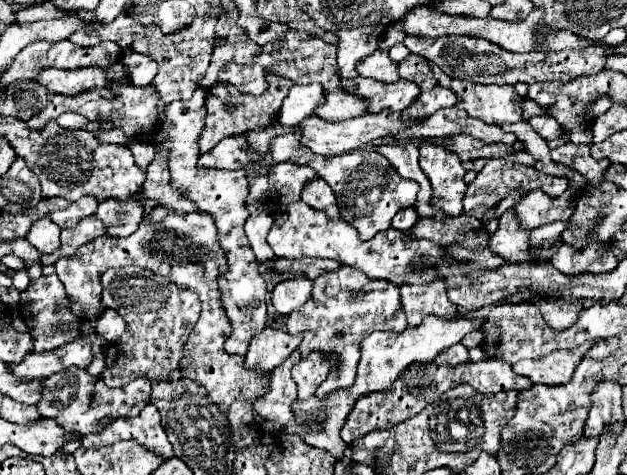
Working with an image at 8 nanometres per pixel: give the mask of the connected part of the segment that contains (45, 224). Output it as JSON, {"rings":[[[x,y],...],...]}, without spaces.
{"rings":[[[42,218],[32,224],[26,240],[42,254],[52,254],[54,250],[60,248],[60,228],[52,224],[50,218]]]}

